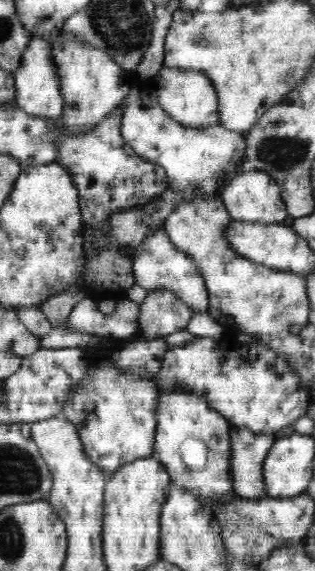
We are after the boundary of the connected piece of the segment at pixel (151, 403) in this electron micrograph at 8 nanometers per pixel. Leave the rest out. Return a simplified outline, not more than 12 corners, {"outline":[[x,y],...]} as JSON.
{"outline":[[86,349],[61,413],[110,474],[155,451],[156,381]]}

